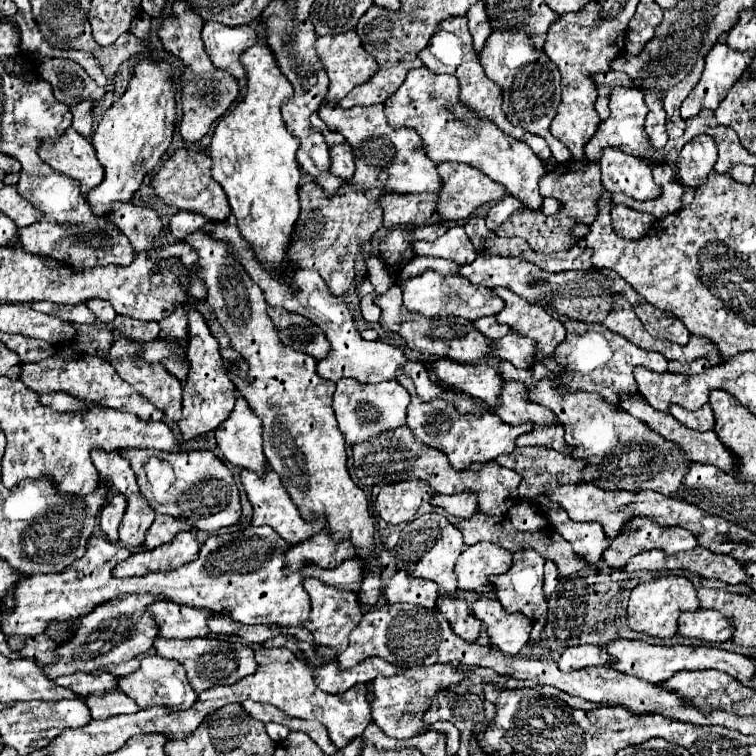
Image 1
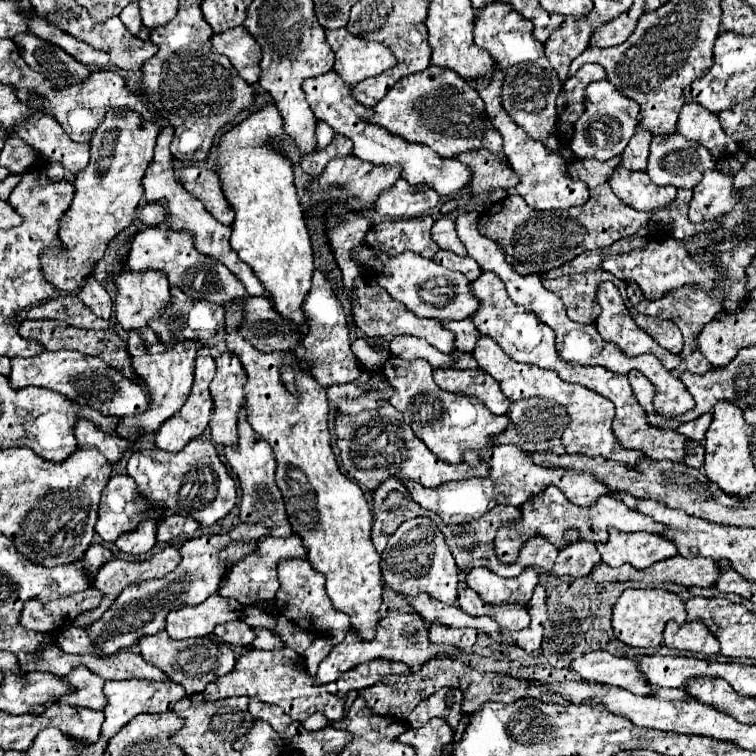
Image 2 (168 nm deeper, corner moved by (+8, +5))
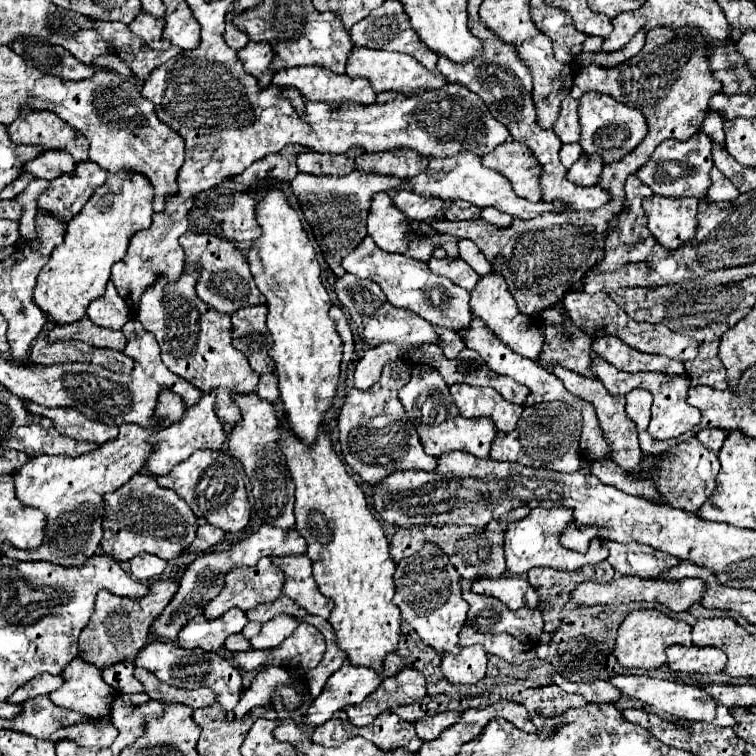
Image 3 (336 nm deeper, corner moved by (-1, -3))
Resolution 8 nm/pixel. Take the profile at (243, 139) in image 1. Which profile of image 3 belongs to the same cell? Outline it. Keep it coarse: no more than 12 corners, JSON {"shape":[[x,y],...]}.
{"shape":[[279,188],[247,250],[267,298],[289,428],[313,444],[341,338],[309,236]]}

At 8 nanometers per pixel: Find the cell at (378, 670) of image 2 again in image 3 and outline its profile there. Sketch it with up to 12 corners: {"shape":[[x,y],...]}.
{"shape":[[415,668],[385,678],[365,702],[347,708],[355,726],[367,726],[387,708],[425,696]]}

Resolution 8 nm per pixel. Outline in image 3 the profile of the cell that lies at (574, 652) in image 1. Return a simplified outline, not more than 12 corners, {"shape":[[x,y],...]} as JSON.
{"shape":[[645,674],[607,682],[655,710],[715,726],[737,724],[697,686]]}

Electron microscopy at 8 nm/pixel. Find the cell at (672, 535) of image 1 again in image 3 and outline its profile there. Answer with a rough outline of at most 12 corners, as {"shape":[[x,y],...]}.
{"shape":[[609,540],[615,572],[659,578],[681,562],[639,542]]}

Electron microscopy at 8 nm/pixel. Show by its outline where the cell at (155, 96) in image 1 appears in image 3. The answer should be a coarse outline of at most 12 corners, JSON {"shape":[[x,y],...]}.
{"shape":[[107,172],[35,286],[53,322],[103,296],[153,186]]}

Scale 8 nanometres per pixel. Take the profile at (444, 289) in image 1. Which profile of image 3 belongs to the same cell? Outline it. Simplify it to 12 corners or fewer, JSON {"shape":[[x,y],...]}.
{"shape":[[369,236],[341,264],[393,306],[463,330],[471,294]]}

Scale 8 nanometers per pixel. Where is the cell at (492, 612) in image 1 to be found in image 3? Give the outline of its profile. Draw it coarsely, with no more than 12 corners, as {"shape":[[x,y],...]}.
{"shape":[[463,592],[467,626],[521,642],[543,632],[539,610],[513,612],[497,598]]}

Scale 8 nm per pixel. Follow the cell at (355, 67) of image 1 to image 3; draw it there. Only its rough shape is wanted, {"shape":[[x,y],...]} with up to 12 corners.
{"shape":[[355,46],[347,74],[375,92],[441,88],[413,56]]}

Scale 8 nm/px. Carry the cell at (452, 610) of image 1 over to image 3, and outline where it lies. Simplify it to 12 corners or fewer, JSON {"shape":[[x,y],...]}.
{"shape":[[481,644],[459,654],[443,652],[441,672],[453,684],[477,684],[485,676]]}

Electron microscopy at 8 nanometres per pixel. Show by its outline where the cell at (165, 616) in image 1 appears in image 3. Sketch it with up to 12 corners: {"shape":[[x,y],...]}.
{"shape":[[231,608],[219,618],[201,614],[181,628],[181,648],[217,652],[241,632],[245,612]]}

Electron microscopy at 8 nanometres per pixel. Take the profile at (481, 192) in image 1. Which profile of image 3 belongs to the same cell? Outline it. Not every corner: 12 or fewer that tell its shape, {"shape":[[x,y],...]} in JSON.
{"shape":[[507,140],[483,156],[517,196],[541,200],[539,168],[523,144]]}

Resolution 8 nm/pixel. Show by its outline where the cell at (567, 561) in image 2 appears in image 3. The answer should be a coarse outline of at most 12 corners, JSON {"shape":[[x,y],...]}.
{"shape":[[605,560],[577,572],[533,568],[545,630],[555,632],[571,592],[599,574],[605,582],[615,570]]}

